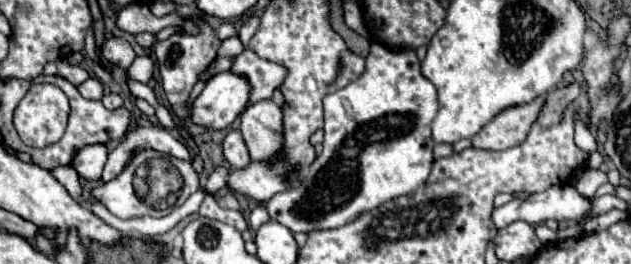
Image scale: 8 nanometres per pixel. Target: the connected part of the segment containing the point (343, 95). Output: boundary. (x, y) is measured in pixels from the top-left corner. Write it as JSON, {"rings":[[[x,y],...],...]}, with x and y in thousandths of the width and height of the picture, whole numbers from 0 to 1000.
{"rings":[[[591,167],[588,205],[582,212],[582,258],[575,288],[563,311],[553,311],[547,333],[518,356],[512,379],[515,402],[515,530],[512,576],[502,606],[483,644],[477,644],[477,720],[455,720],[439,735],[420,773],[433,841],[455,856],[461,879],[496,879],[537,864],[559,841],[575,803],[594,795],[597,780],[655,735],[667,712],[683,652],[686,621],[686,530],[683,530],[683,462],[696,417],[689,326],[670,295],[664,227],[655,182],[635,197],[616,197],[607,167]]]}

